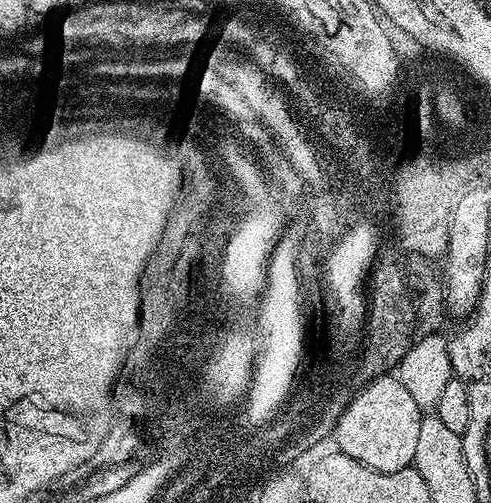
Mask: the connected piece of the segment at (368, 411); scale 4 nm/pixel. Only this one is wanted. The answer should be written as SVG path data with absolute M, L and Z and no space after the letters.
M391 374L383 375L373 380L353 397L352 403L343 414L343 423L340 424L340 442L345 451L356 455L356 460L362 461L370 469L378 473L398 473L398 469L412 466L414 453L418 446L418 429L422 418L422 410L414 399L410 397L409 390Z

